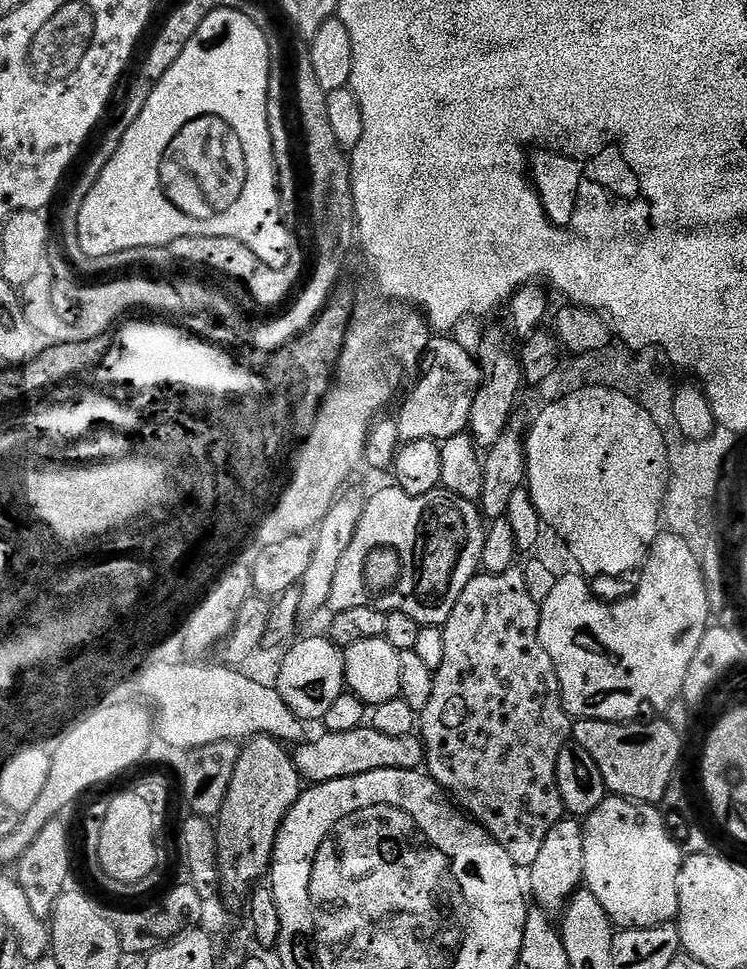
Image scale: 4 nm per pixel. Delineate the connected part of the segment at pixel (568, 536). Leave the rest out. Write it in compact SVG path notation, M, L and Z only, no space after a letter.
M602 386L577 388L575 392L566 394L561 400L554 400L545 403L543 406L545 408L537 414L536 421L533 422L528 436L526 432L526 439L524 440L524 453L528 467L526 487L534 506L538 510L541 521L560 538L570 554L577 559L579 571L585 577L624 576L627 572L632 571L635 573L647 560L648 551L652 549L662 531L664 496L668 493L670 487L670 471L668 472L670 457L662 430L658 430L658 426L654 426L654 418L650 418L650 414L646 414L646 410L642 410L642 406L638 406L638 402L634 402L634 398L626 398L626 394Z

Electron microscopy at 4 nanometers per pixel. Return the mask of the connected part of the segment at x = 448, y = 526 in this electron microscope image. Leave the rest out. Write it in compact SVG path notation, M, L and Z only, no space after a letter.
M389 486L389 488L382 489L381 492L374 493L372 497L369 495L364 505L362 518L354 530L354 538L350 542L350 546L346 546L346 554L342 554L342 562L338 562L338 574L334 574L334 587L330 590L328 608L333 613L338 613L342 610L354 610L354 606L370 606L386 613L410 614L410 618L414 618L414 622L418 622L421 626L443 626L450 618L458 598L462 598L462 590L466 590L468 583L481 571L480 559L482 558L485 531L486 520L479 507L466 498L458 498L458 494L453 492L437 490L430 494L411 496L400 488Z

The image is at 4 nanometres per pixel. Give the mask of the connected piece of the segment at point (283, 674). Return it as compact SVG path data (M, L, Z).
M324 634L308 636L305 640L299 640L297 639L283 653L285 656L280 660L280 669L276 672L274 687L296 716L304 722L310 722L310 720L320 722L323 721L326 710L330 710L330 706L334 706L334 701L339 696L345 695L344 653L334 641L328 639Z

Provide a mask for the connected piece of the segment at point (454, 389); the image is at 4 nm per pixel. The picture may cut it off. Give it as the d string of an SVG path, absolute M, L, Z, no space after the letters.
M444 334L429 339L430 355L427 357L426 367L407 389L408 397L400 408L400 416L395 417L403 443L419 440L443 442L468 432L470 410L474 407L474 398L480 389L480 361L473 353L471 356L458 341L448 339L452 338Z

